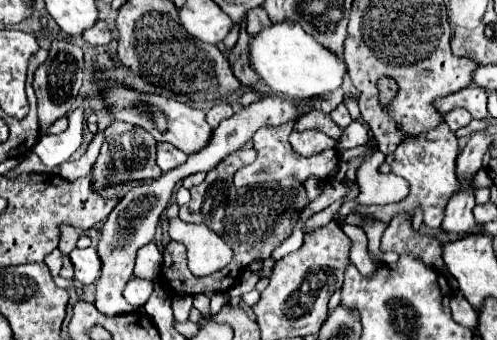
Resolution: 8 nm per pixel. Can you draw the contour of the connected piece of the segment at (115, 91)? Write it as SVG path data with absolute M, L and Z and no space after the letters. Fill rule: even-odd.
M113 85L107 91L107 105L115 119L139 125L147 129L157 141L171 143L187 155L197 153L197 149L205 149L205 145L209 145L209 137L213 135L213 129L205 121L205 113L201 109L193 109L185 103L161 95L141 95L131 89L125 89L123 85Z

